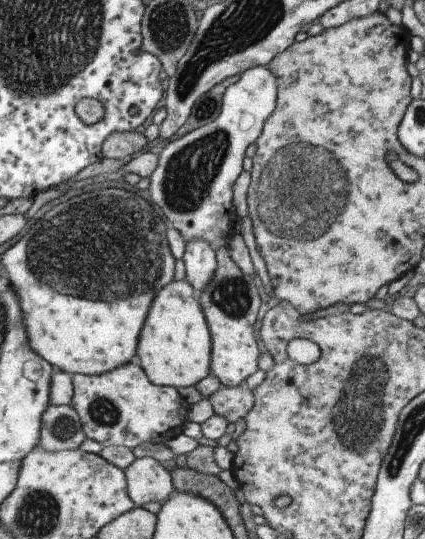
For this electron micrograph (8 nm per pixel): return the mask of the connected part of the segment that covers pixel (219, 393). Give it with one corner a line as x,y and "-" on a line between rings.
245,385
235,387
221,386
207,398
213,412
225,418
227,422
236,422
238,419
243,419
250,408
252,408
253,394
246,388

